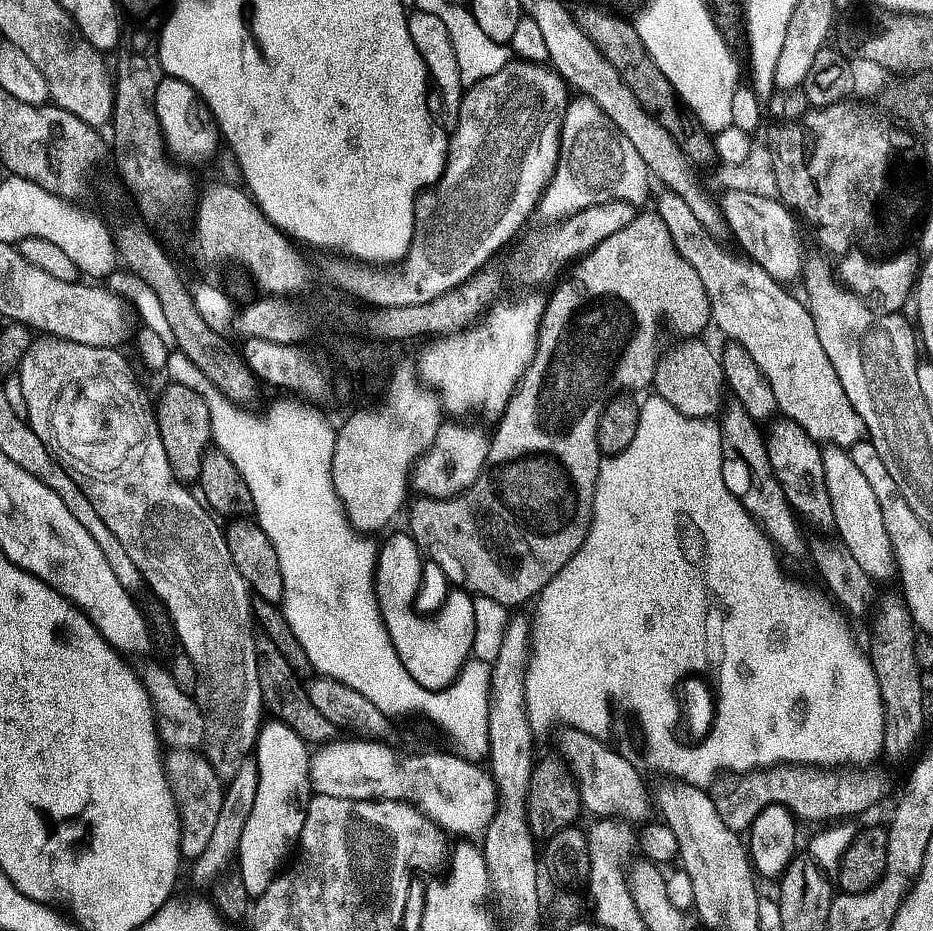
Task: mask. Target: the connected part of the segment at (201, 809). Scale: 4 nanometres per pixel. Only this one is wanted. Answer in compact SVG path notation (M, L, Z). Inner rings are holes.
M169 751L166 756L166 767L168 780L172 783L173 792L176 793L176 803L180 806L183 851L192 852L191 854L204 852L210 838L214 838L214 826L218 826L218 816L222 814L226 785L214 770L212 761L199 751Z

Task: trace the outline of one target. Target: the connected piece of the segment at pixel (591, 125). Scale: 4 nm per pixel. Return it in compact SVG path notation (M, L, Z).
M584 100L578 101L580 102L576 103L575 101L571 105L570 117L567 117L564 121L561 140L561 160L558 171L542 196L538 209L539 217L542 216L544 218L543 221L549 223L565 221L567 218L580 213L580 211L620 199L619 187L624 180L625 160L629 158L625 148L626 142L618 141L617 131L603 121L604 115L597 106L589 104Z

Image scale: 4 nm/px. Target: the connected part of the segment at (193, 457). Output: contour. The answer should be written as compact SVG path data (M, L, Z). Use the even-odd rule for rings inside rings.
M169 383L168 389L158 398L156 422L160 437L166 446L170 458L170 470L185 486L192 486L199 481L202 474L202 462L209 448L213 447L210 409L202 397L188 386Z

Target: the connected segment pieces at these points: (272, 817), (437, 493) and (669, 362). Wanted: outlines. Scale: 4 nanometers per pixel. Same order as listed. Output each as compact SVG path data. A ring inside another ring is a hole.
M269 721L261 728L256 748L257 772L260 775L258 794L254 811L250 814L242 836L238 857L238 874L243 878L243 885L251 899L257 900L264 896L280 875L286 858L291 851L295 851L304 833L308 806L314 795L311 757L309 744L284 721Z
M446 422L436 436L436 442L412 472L411 487L420 491L421 497L429 500L449 500L461 496L468 488L474 487L485 475L490 462L490 443L488 434L462 422ZM452 423L452 424L450 424Z
M687 339L674 347L669 353L663 353L654 369L655 393L676 410L692 419L713 419L724 408L726 383L719 355L702 343L701 339Z

